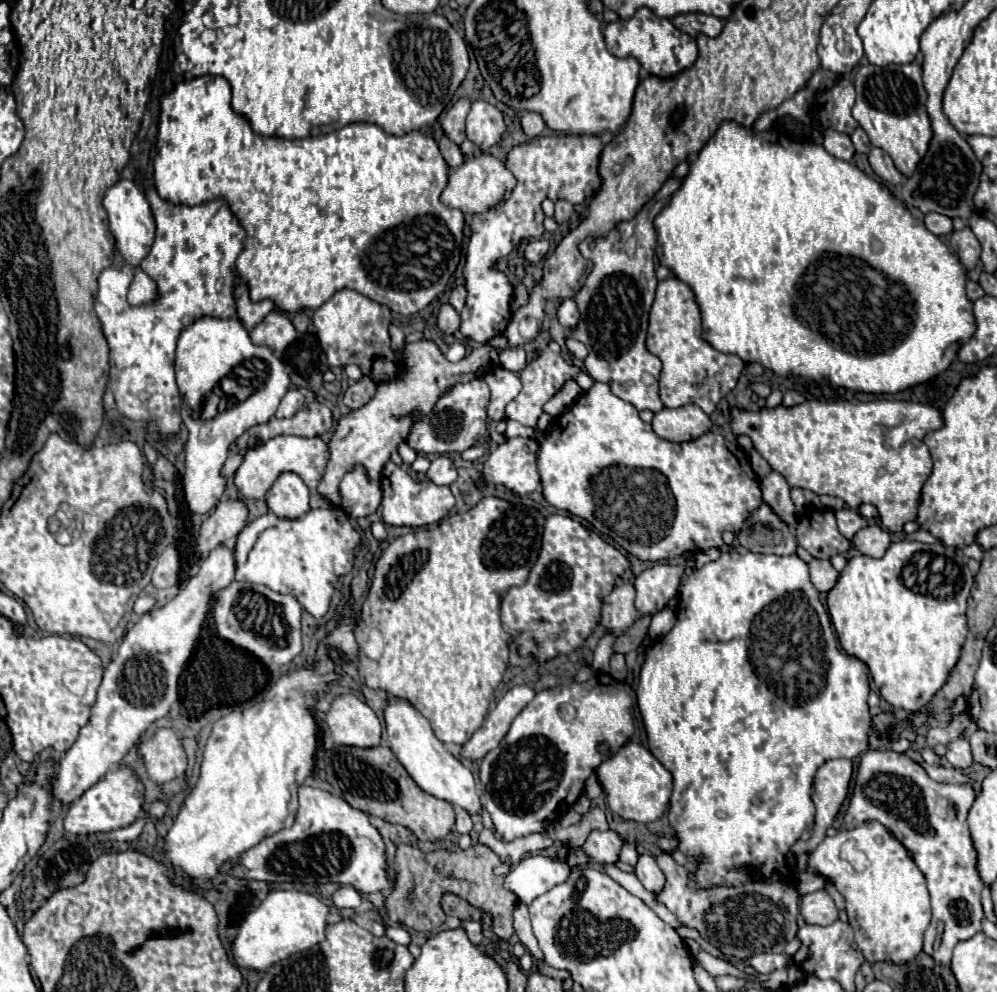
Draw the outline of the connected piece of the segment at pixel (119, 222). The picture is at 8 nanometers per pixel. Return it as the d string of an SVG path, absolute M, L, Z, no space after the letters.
M118 180L114 186L110 186L104 194L102 206L108 214L108 224L110 232L116 240L116 250L122 256L122 260L134 268L148 256L148 250L152 248L152 238L156 224L152 222L152 210L148 206L148 200L144 192L134 184L134 180Z

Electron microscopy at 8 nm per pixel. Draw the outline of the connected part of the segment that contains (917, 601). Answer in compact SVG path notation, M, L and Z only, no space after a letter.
M894 542L888 546L882 558L854 556L846 562L834 588L826 594L826 606L846 654L856 656L866 662L880 696L906 712L916 712L926 708L932 694L948 678L948 670L960 658L960 646L968 634L966 626L966 600L972 588L974 576L964 564L964 560L950 548L942 544L922 544L922 542Z

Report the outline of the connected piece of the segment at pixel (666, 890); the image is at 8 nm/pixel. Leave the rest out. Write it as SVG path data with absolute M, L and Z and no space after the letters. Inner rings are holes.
M670 854L656 858L666 876L666 884L656 892L656 900L664 904L678 920L678 924L698 930L698 934L716 946L722 954L748 958L762 952L784 952L784 946L796 936L798 918L798 890L792 882L750 882L746 886L716 886L710 890L688 888L688 868L678 866Z

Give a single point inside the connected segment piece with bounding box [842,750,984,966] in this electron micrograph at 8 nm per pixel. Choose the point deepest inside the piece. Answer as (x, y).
(929, 817)

